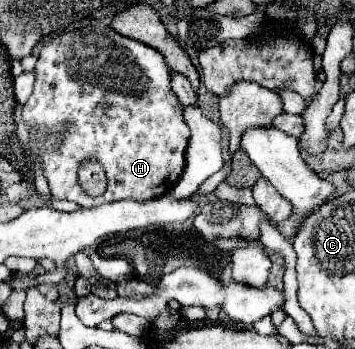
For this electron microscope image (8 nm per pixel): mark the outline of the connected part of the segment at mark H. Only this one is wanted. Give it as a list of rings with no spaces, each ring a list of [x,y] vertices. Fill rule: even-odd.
[[[96,25],[96,27],[84,27],[84,29],[74,29],[74,31],[66,31],[62,35],[58,35],[56,39],[52,39],[50,43],[46,43],[40,51],[40,57],[36,61],[36,81],[34,81],[34,91],[30,95],[30,99],[26,101],[26,105],[22,107],[22,119],[30,131],[30,143],[32,147],[38,149],[38,157],[40,157],[40,165],[42,165],[42,173],[50,185],[50,191],[54,195],[54,199],[66,199],[66,201],[74,201],[80,207],[98,207],[102,203],[114,203],[114,201],[148,201],[152,197],[162,197],[164,193],[168,193],[178,177],[184,171],[184,151],[190,139],[190,127],[184,121],[184,105],[178,101],[178,97],[174,95],[172,87],[170,87],[170,69],[164,61],[164,57],[154,51],[152,47],[128,39],[124,35],[118,35],[116,31],[112,31],[106,25]],[[94,159],[98,161],[108,177],[108,189],[100,195],[100,197],[90,197],[84,193],[84,189],[78,183],[78,167],[88,161]]]

